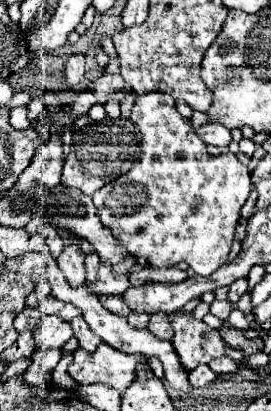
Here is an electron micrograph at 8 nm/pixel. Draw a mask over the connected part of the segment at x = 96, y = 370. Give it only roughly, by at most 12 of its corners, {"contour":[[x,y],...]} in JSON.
{"contour":[[101,343],[77,349],[69,375],[81,385],[103,383],[125,393],[141,353]]}

